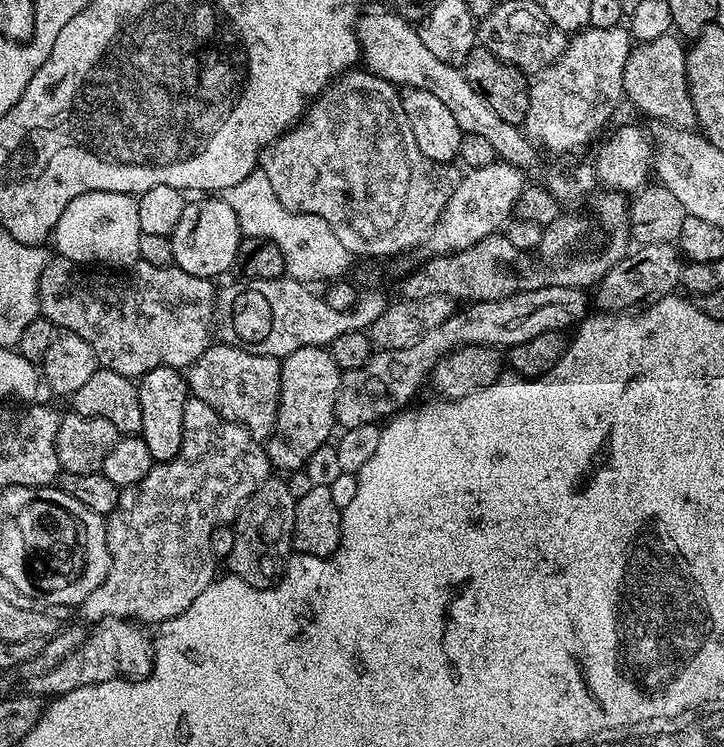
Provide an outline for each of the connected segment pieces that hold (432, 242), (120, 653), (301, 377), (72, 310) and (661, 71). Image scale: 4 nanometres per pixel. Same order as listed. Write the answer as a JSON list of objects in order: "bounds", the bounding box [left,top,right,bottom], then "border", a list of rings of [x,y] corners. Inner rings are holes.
[{"bounds":[427,162,526,256],"border":[[[503,162],[467,169],[457,179],[454,194],[450,194],[450,202],[446,202],[446,210],[442,210],[440,221],[428,234],[427,251],[433,256],[445,256],[466,250],[466,246],[474,246],[474,242],[482,242],[482,238],[497,235],[513,215],[518,194],[522,194],[526,186],[524,176],[521,169]]]},{"bounds":[27,618,154,698],"border":[[[106,618],[95,621],[84,641],[73,652],[67,652],[52,668],[37,671],[28,680],[27,691],[41,698],[55,698],[78,686],[101,684],[111,680],[144,680],[152,673],[154,640],[149,629],[134,620]]]},{"bounds":[266,346,341,474],"border":[[[302,346],[302,350],[294,350],[294,354],[280,360],[280,401],[276,425],[266,441],[269,465],[273,469],[281,468],[284,474],[298,471],[305,467],[307,460],[323,444],[333,439],[332,428],[337,427],[334,414],[334,402],[338,398],[341,369],[338,362],[329,354],[327,347]]]},{"bounds":[38,258,218,378],"border":[[[52,258],[38,282],[40,316],[57,329],[86,338],[94,350],[97,365],[114,370],[114,374],[139,378],[155,368],[184,370],[210,347],[213,339],[218,291],[214,285],[212,280],[186,274],[186,270],[175,266],[163,268],[137,262],[127,270],[89,270],[72,260]]]},{"bounds":[623,33,697,130],"border":[[[668,33],[635,45],[627,56],[623,90],[625,99],[652,117],[650,119],[692,130],[697,127],[697,115],[688,92],[687,49],[680,43],[677,35]]]}]

